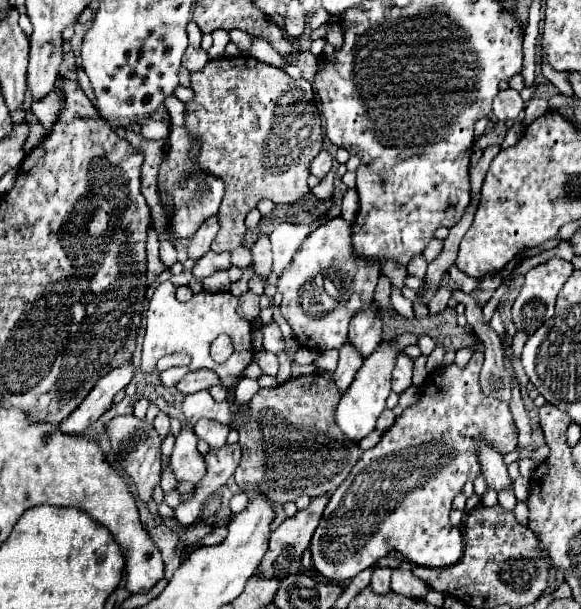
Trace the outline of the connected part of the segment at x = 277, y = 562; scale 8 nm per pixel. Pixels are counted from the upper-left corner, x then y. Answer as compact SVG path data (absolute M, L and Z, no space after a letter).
M329 493L319 495L319 497L313 497L311 503L309 503L309 507L305 507L303 511L297 511L293 517L285 519L285 521L281 523L281 527L275 529L275 531L271 533L269 549L267 549L267 553L265 553L263 561L261 561L261 567L259 567L259 573L261 573L263 577L285 579L285 577L289 577L289 575L299 573L299 567L301 567L301 555L303 555L303 551L307 549L307 545L309 545L309 541L311 541L311 537L313 537L313 531L317 529L319 519L321 519L323 509L327 507L329 499L331 499Z

